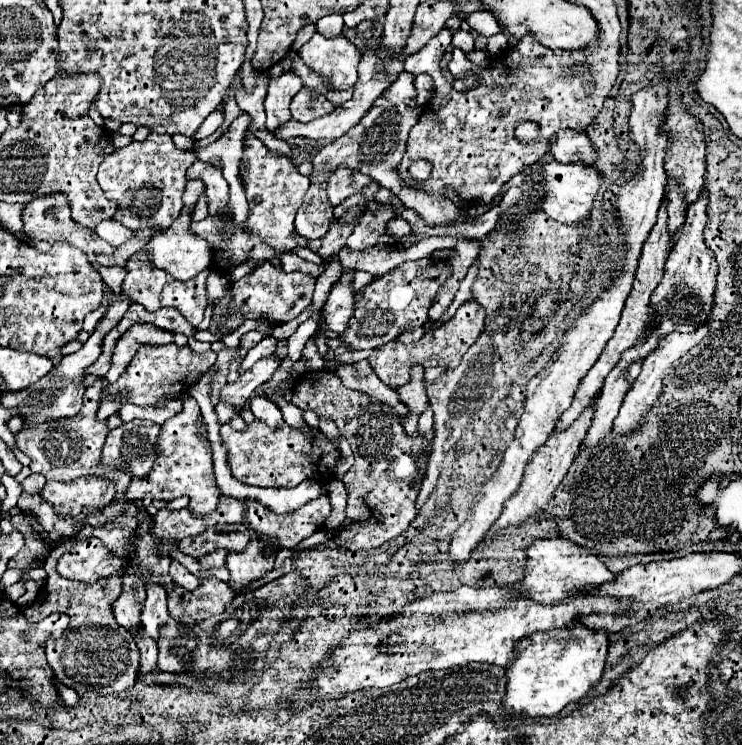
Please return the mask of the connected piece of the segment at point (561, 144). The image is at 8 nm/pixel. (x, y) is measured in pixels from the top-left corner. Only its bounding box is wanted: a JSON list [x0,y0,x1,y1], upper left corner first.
[550,129,598,165]

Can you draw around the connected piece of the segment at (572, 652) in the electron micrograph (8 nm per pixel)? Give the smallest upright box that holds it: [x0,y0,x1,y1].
[504,621,608,717]

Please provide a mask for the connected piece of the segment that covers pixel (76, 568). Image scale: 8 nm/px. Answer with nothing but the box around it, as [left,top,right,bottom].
[58,539,120,583]

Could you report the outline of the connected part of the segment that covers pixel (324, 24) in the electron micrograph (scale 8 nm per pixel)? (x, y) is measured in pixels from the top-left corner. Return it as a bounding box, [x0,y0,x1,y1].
[316,15,344,35]

